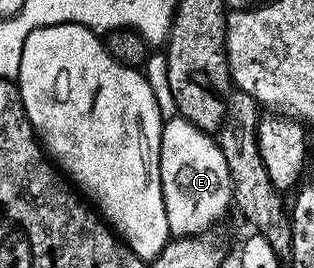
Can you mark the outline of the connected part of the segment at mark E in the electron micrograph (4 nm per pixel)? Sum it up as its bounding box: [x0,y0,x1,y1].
[161,118,232,235]

